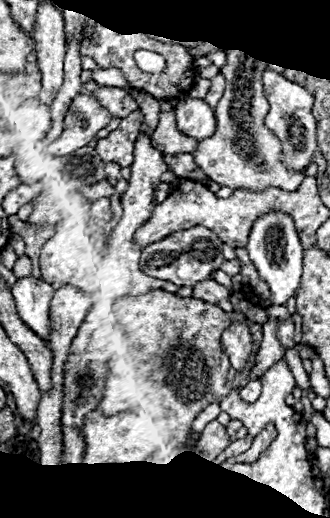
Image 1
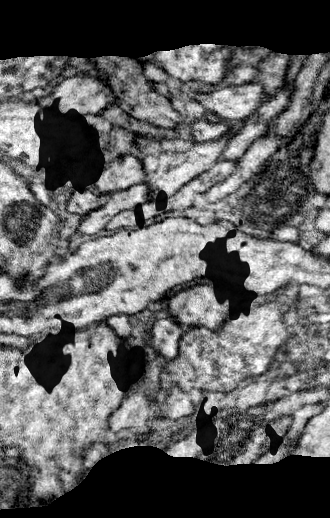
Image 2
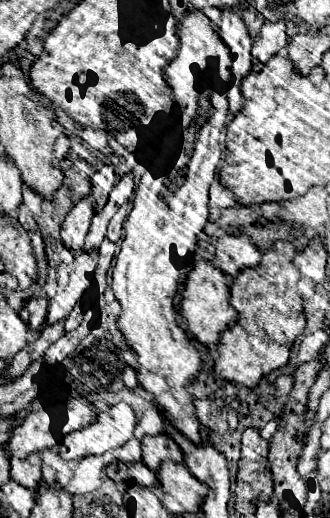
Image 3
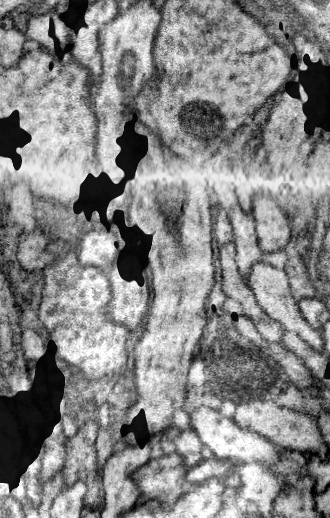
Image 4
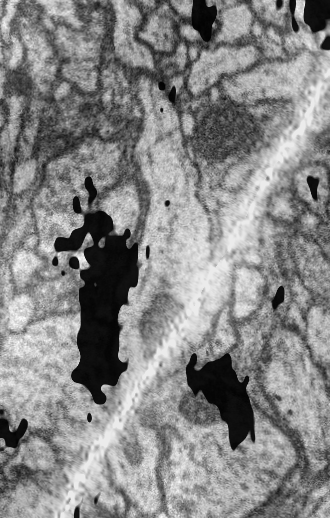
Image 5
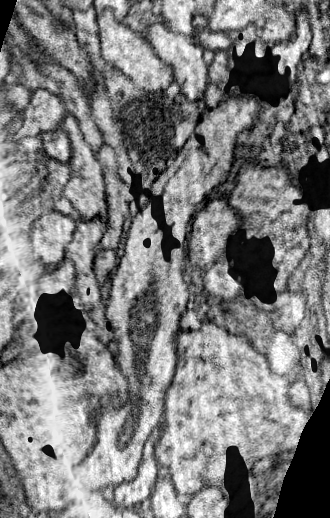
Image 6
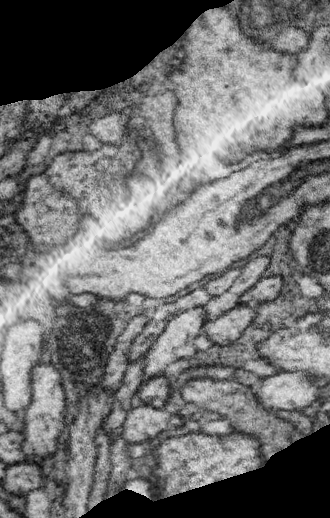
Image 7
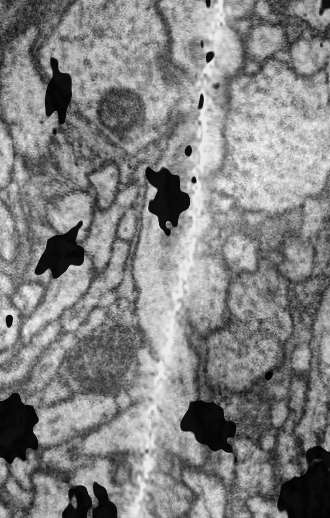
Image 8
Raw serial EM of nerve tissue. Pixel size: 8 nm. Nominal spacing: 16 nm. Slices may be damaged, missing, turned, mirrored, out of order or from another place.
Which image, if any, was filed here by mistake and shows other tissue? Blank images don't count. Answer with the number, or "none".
1

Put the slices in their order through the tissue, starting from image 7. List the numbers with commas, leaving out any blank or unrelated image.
7, 3, 2, 5, 6, 4, 8

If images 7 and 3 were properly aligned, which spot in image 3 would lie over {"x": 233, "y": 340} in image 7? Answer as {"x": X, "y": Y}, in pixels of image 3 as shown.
{"x": 65, "y": 224}

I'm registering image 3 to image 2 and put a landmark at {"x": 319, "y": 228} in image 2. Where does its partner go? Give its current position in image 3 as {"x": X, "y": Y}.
{"x": 129, "y": 407}

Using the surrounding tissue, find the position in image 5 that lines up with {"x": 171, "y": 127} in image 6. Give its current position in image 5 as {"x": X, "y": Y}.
{"x": 201, "y": 123}

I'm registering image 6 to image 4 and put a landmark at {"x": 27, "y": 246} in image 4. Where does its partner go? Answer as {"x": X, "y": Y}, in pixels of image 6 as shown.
{"x": 290, "y": 320}

